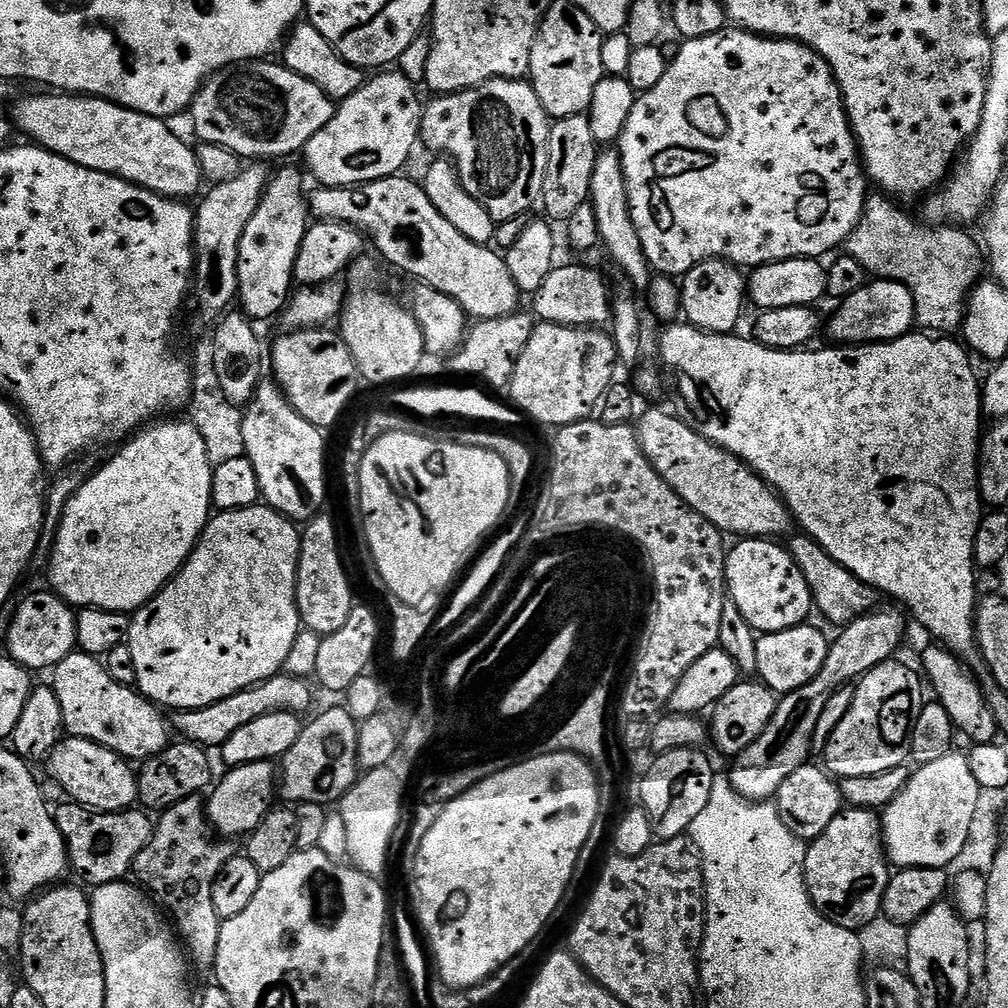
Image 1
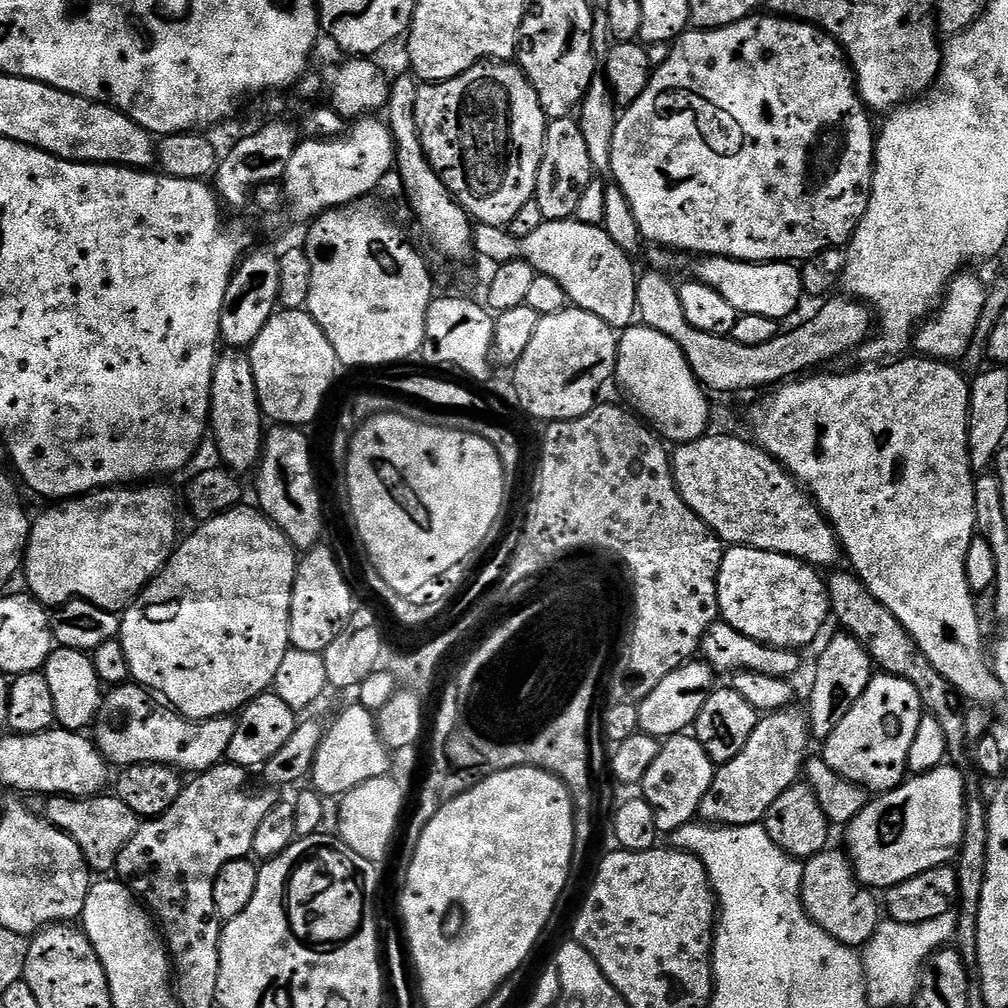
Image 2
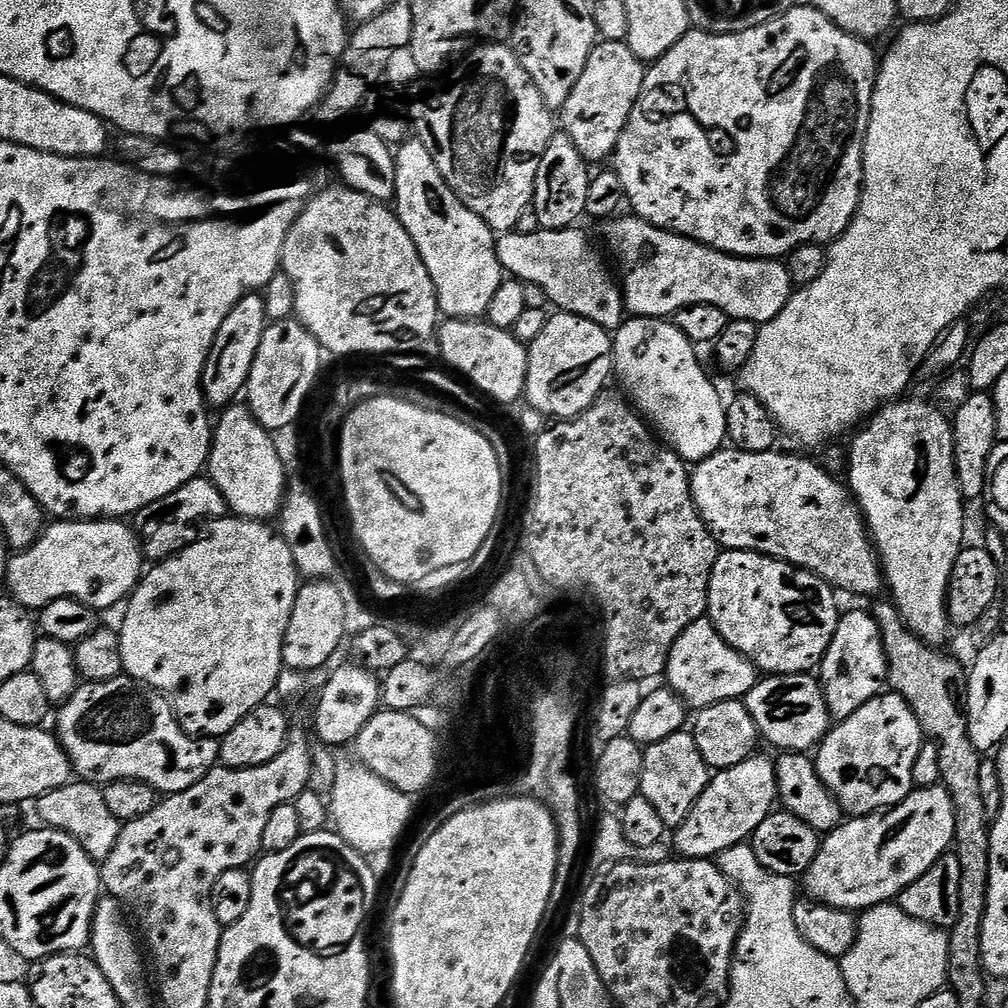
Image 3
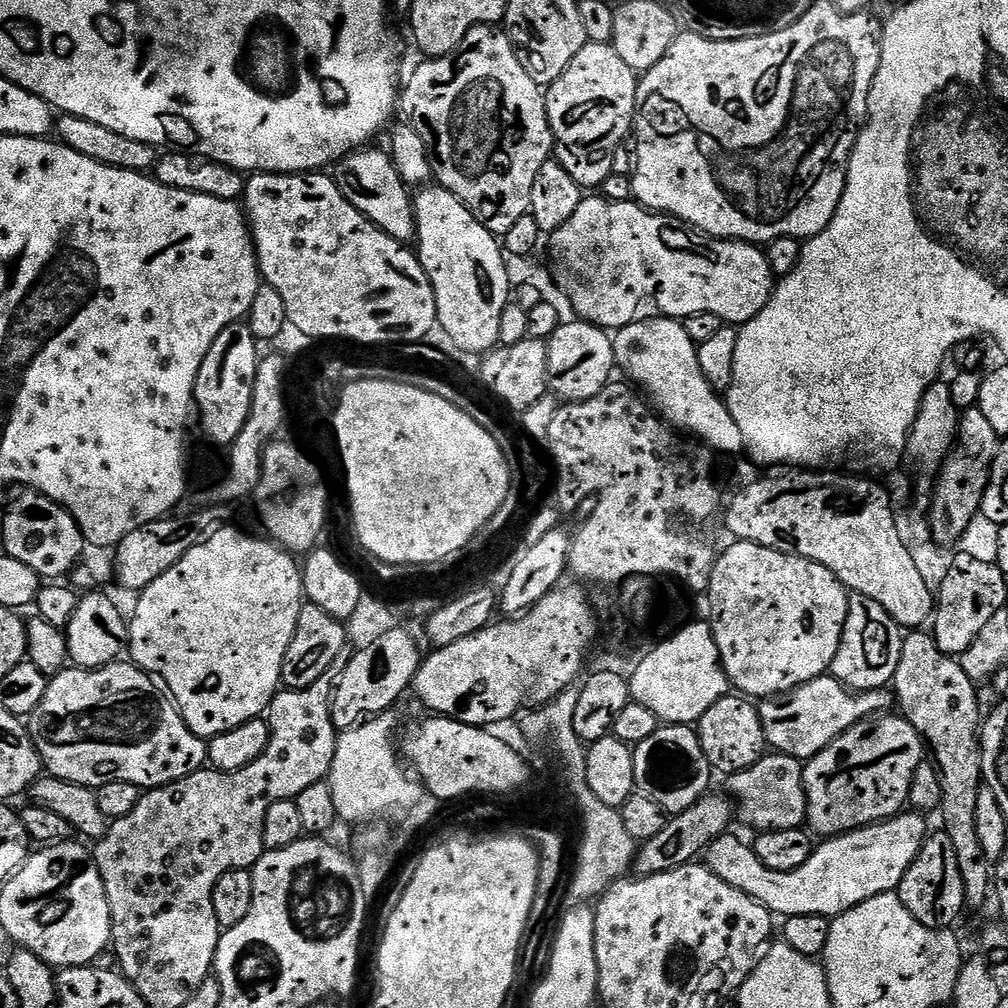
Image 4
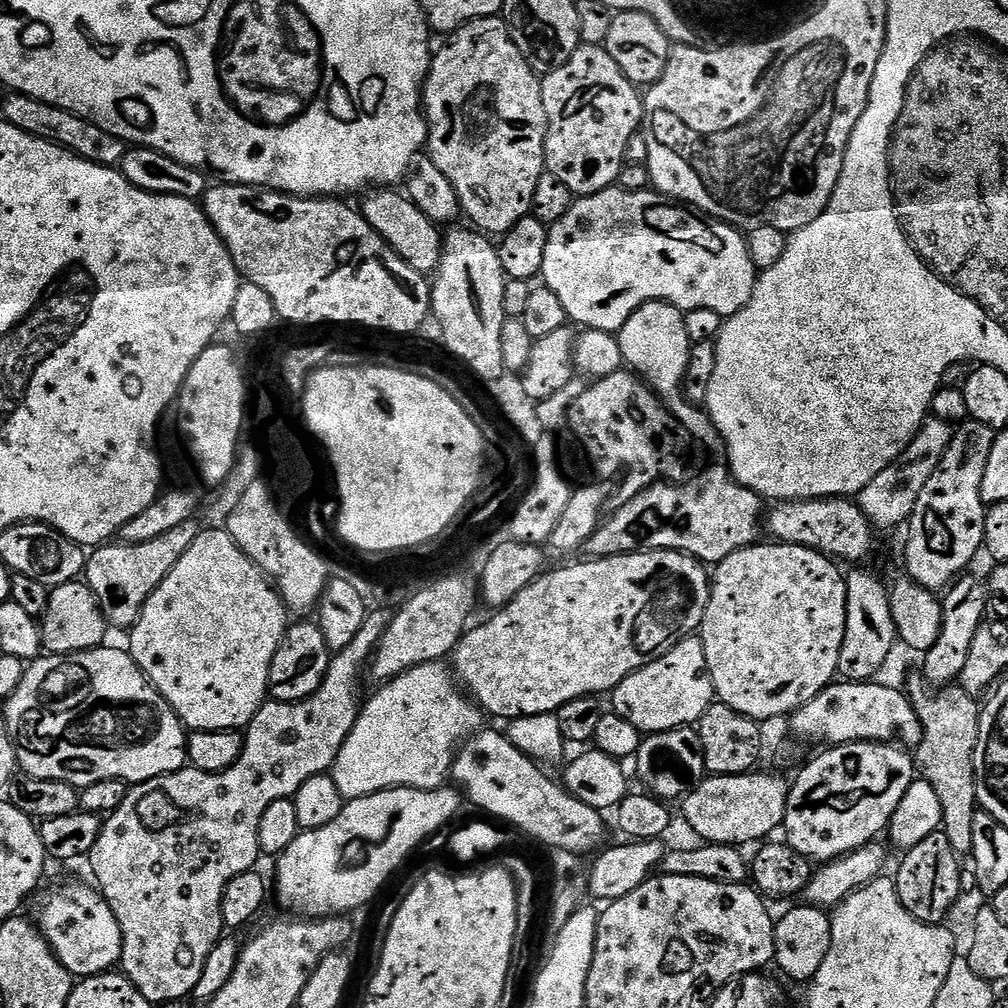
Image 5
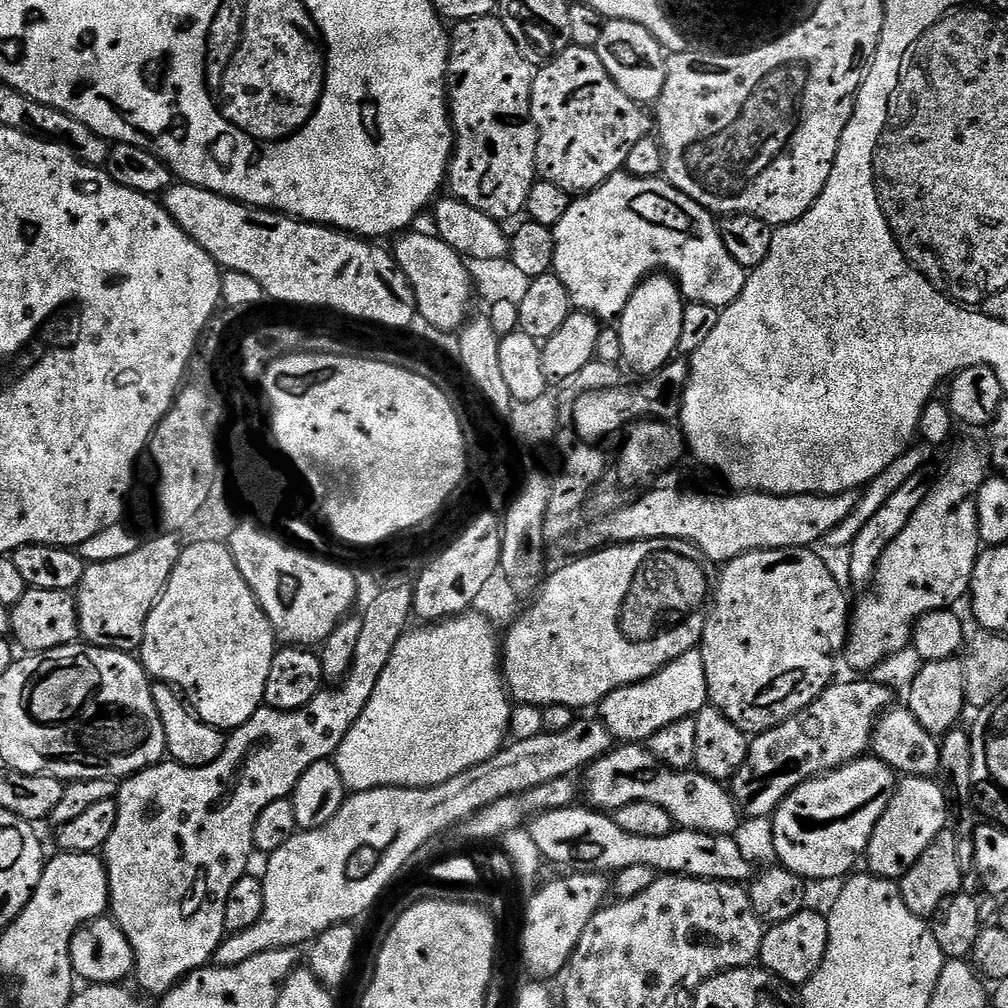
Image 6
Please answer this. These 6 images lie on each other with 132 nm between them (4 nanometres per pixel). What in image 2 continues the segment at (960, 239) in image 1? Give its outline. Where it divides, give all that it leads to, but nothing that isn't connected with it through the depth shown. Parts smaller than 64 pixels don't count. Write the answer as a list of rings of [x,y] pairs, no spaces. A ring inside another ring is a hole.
[[[965,270],[952,279],[946,299],[931,318],[923,321],[914,332],[914,348],[919,355],[939,362],[960,362],[974,339],[974,332],[985,309],[989,289],[975,276]]]

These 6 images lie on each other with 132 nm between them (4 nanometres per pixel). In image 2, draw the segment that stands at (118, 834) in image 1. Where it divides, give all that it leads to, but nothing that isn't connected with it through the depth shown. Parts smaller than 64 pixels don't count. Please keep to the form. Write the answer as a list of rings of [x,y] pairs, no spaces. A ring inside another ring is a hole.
[[[101,794],[89,796],[87,798],[77,798],[74,796],[53,796],[47,801],[48,812],[46,819],[58,830],[62,830],[82,850],[84,861],[87,862],[89,869],[96,874],[108,874],[115,869],[118,862],[118,854],[134,838],[137,828],[140,827],[142,820],[126,806],[114,794]]]

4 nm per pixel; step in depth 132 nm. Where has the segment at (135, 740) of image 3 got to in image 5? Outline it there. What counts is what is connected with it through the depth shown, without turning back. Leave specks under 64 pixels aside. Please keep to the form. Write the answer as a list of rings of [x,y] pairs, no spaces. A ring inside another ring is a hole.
[[[101,646],[91,648],[85,652],[70,652],[66,656],[55,654],[41,655],[39,660],[31,661],[25,667],[24,677],[20,685],[14,690],[14,694],[3,701],[2,718],[8,723],[8,733],[12,744],[16,747],[16,763],[22,769],[23,775],[34,778],[46,778],[71,784],[73,788],[82,790],[94,782],[103,780],[123,780],[125,784],[141,784],[147,780],[153,780],[159,776],[165,776],[188,764],[188,746],[186,743],[186,729],[176,717],[176,712],[162,698],[160,691],[148,681],[144,671],[137,666],[127,651],[120,648],[108,648]]]

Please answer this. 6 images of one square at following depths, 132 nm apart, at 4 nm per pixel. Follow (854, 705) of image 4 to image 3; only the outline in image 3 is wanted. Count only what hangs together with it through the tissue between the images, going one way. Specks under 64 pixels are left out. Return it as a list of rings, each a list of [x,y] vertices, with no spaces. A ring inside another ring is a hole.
[[[799,672],[785,676],[765,675],[757,679],[756,685],[748,691],[743,701],[761,737],[784,752],[807,753],[815,749],[834,724],[824,697],[824,686],[812,674]]]

